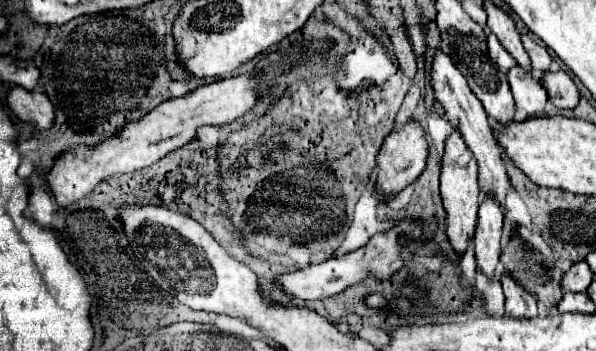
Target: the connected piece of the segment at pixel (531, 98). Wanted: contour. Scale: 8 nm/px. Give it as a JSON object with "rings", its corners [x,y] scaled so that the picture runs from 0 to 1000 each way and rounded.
{"rings":[[[859,194],[852,205],[856,256],[866,285],[866,308],[883,313],[889,330],[909,330],[913,302],[919,291],[919,262],[909,245],[906,217],[883,205],[883,194]]]}

